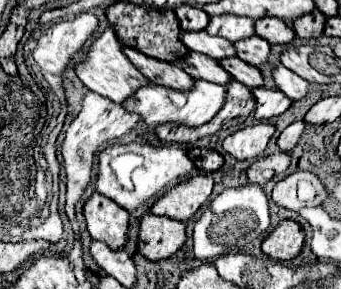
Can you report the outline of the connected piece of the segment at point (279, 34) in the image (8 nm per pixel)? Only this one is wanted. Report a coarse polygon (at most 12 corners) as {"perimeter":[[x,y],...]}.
{"perimeter":[[264,17],[256,35],[270,45],[288,45],[296,33],[290,23]]}

